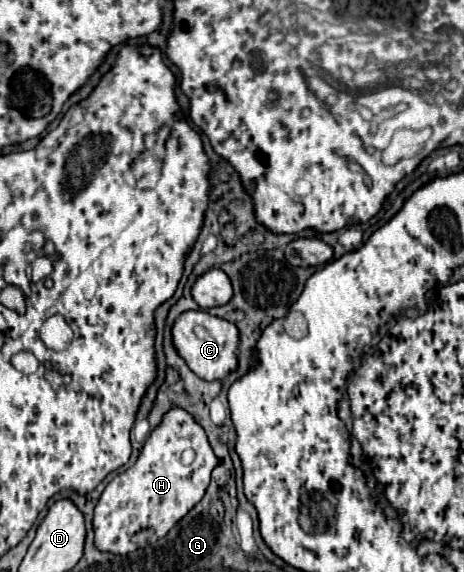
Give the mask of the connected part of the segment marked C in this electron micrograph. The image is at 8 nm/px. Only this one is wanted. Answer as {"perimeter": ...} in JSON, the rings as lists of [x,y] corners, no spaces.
{"perimeter":[[[199,309],[199,311],[181,313],[173,323],[171,339],[179,357],[187,363],[187,367],[205,381],[223,379],[237,365],[237,355],[235,355],[237,341],[239,341],[237,327],[221,317],[209,315],[207,311]]]}

